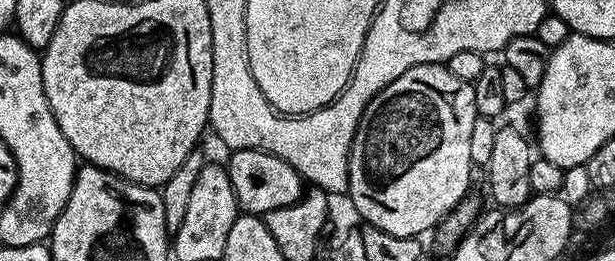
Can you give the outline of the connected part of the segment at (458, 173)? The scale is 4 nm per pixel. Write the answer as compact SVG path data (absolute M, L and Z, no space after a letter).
M423 63L411 67L411 71L403 71L395 83L391 83L365 109L365 114L361 116L360 126L353 131L353 142L349 148L349 192L348 200L353 200L353 205L357 208L357 213L362 217L365 225L379 227L379 231L387 231L387 235L399 235L400 237L420 238L421 233L428 229L436 230L441 222L449 216L457 205L467 197L469 189L469 172L475 169L471 159L471 127L475 127L475 91L472 84L457 76L451 75L448 64L445 63Z

